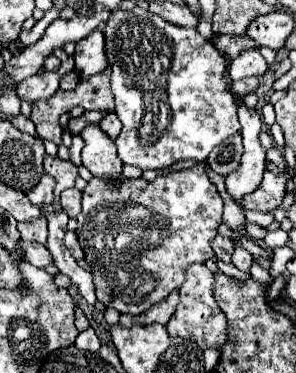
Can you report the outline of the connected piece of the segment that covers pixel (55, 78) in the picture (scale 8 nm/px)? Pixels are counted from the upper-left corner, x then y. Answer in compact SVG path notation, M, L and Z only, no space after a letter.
M68 55L66 61L60 63L60 67L56 71L44 71L44 73L36 73L32 77L28 77L26 81L22 81L16 87L18 97L34 103L38 99L46 99L50 95L56 93L56 89L60 87L60 79L70 73L74 69L74 57Z

